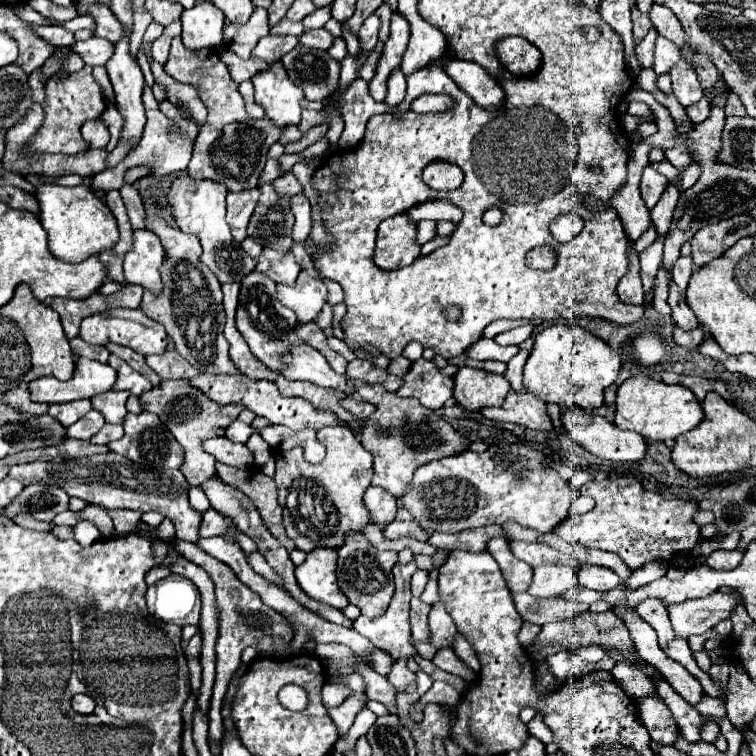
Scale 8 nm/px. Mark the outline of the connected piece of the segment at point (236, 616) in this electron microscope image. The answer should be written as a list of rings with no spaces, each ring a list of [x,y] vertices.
[[[175,539],[173,547],[185,559],[203,567],[215,583],[215,601],[217,601],[217,609],[219,609],[219,639],[217,639],[217,649],[215,649],[217,651],[217,677],[215,677],[215,687],[213,687],[213,697],[211,697],[211,707],[209,707],[209,735],[213,735],[215,741],[221,741],[221,733],[223,733],[221,705],[223,705],[223,697],[227,693],[231,675],[241,665],[243,649],[245,647],[255,647],[255,649],[259,649],[259,653],[263,653],[267,657],[277,657],[277,655],[283,655],[283,653],[291,653],[293,629],[281,613],[269,609],[257,597],[257,593],[253,593],[247,585],[243,585],[241,581],[237,581],[237,577],[233,577],[233,571],[225,563],[217,561],[215,557],[209,557],[199,545]]]

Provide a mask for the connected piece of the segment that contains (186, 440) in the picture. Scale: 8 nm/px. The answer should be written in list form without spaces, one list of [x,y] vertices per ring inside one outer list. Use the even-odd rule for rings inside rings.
[[[185,379],[161,381],[157,387],[141,395],[139,401],[145,411],[155,413],[169,427],[169,431],[175,435],[179,445],[185,449],[185,461],[181,465],[181,473],[185,475],[185,479],[193,487],[199,487],[201,483],[211,479],[215,473],[215,459],[203,451],[203,441],[225,435],[225,429],[229,427],[229,423],[235,421],[237,415],[243,411],[243,405],[219,405]]]

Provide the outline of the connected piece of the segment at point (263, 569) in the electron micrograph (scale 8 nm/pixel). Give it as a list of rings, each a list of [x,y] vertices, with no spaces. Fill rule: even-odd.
[[[255,551],[255,553],[251,553],[251,555],[247,555],[247,559],[249,559],[249,565],[259,573],[259,575],[263,575],[265,579],[269,579],[269,581],[273,581],[273,583],[277,583],[277,585],[283,585],[283,581],[281,581],[281,577],[267,565],[267,561],[265,561],[265,557],[259,553],[259,551]]]

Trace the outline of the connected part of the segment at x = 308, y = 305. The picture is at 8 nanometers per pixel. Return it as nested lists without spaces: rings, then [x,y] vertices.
[[[305,271],[299,273],[295,285],[277,285],[277,299],[281,305],[289,307],[297,315],[297,323],[305,325],[321,313],[321,307],[325,305],[327,289],[321,281],[321,277],[313,279]]]

